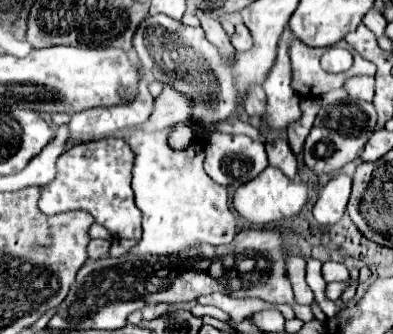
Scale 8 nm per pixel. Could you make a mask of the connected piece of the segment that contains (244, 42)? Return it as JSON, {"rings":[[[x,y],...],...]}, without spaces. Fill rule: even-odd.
{"rings":[[[238,22],[236,24],[236,32],[234,32],[234,36],[232,36],[232,46],[238,50],[238,52],[246,52],[246,50],[250,50],[252,48],[252,36],[250,36],[250,32],[248,32],[248,28],[242,24],[242,22]]]}

